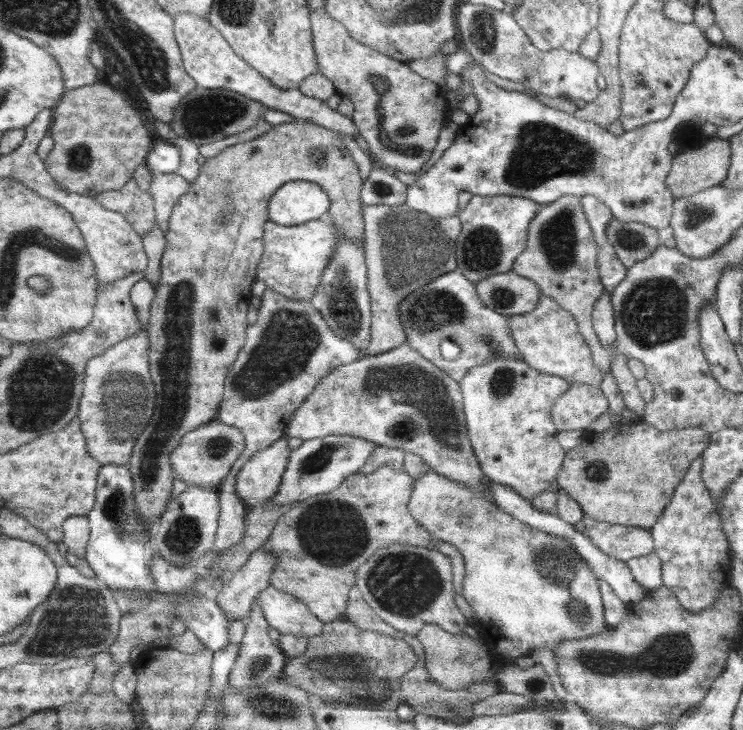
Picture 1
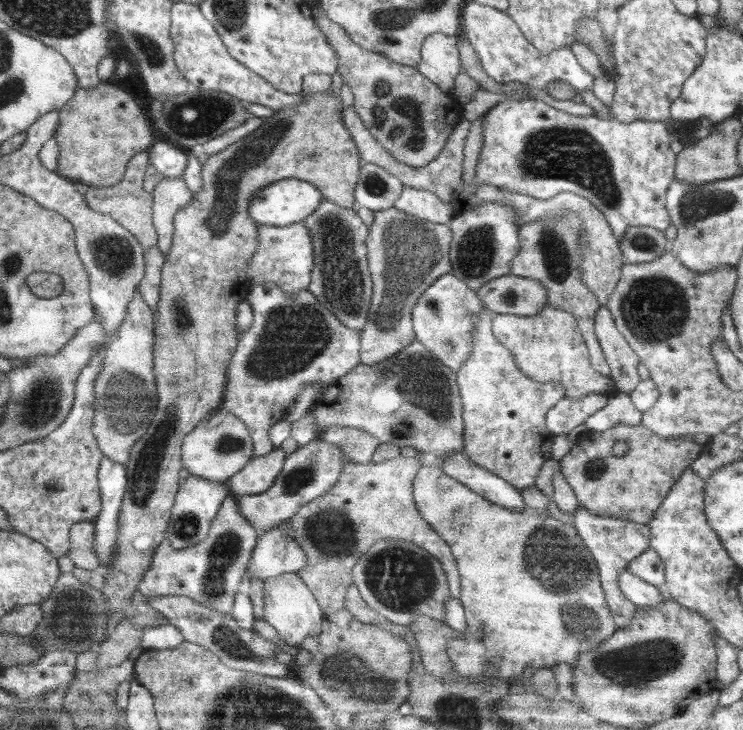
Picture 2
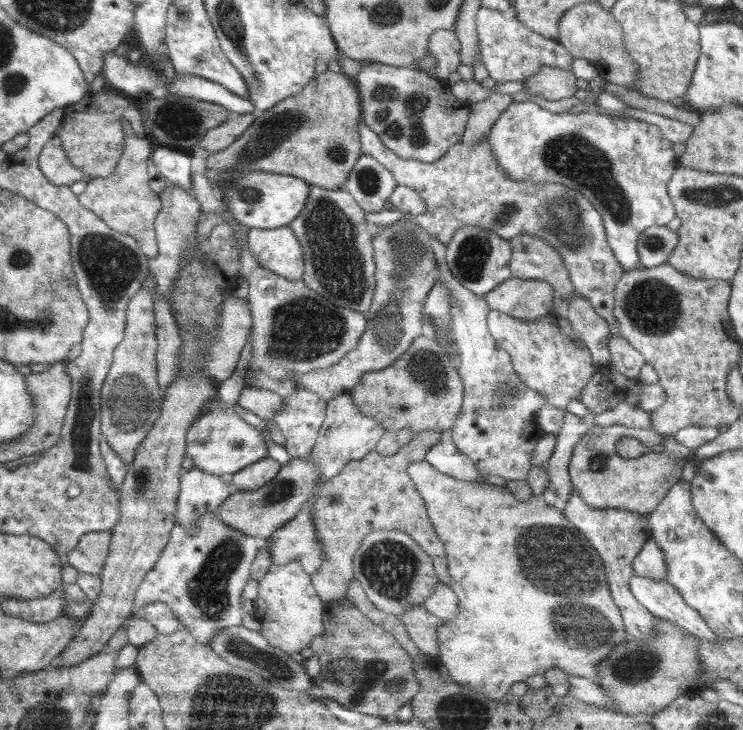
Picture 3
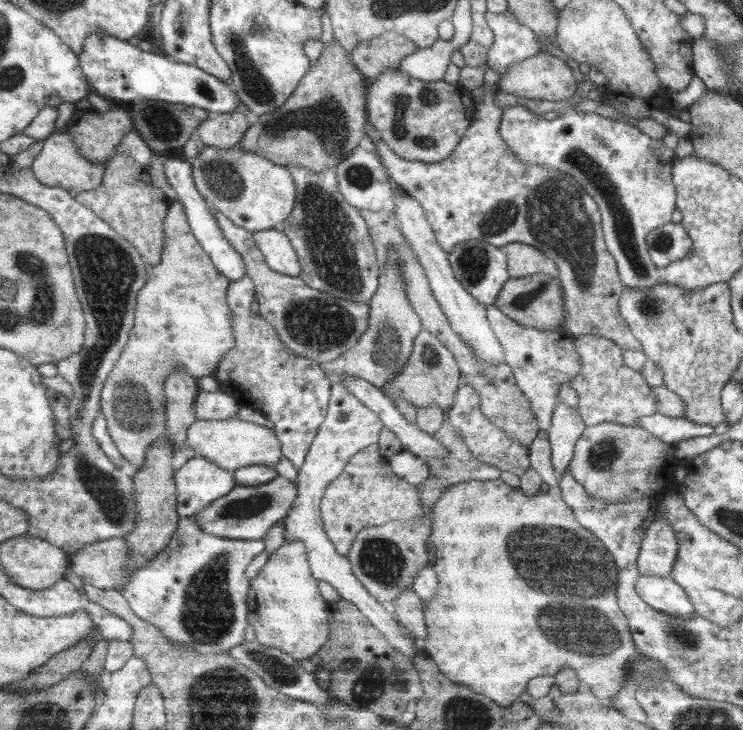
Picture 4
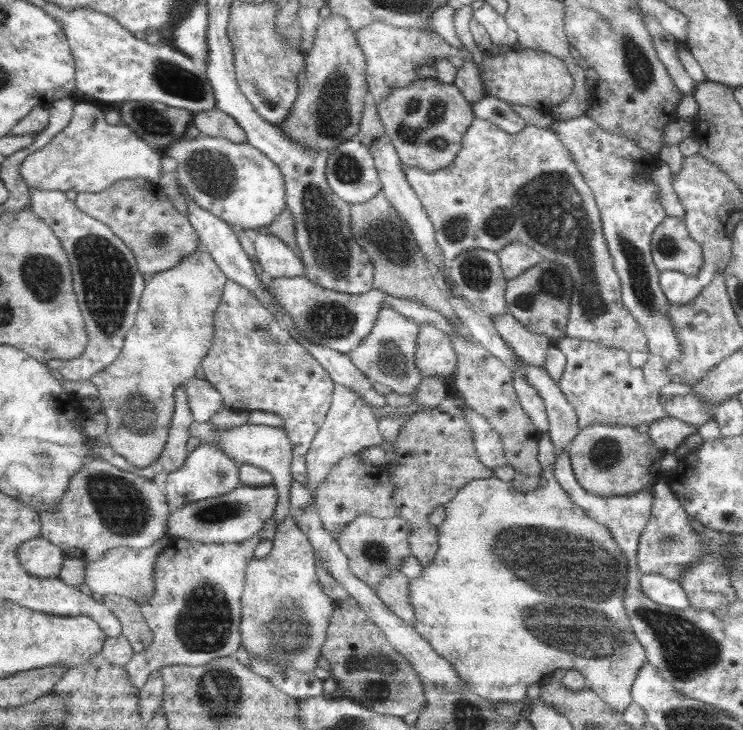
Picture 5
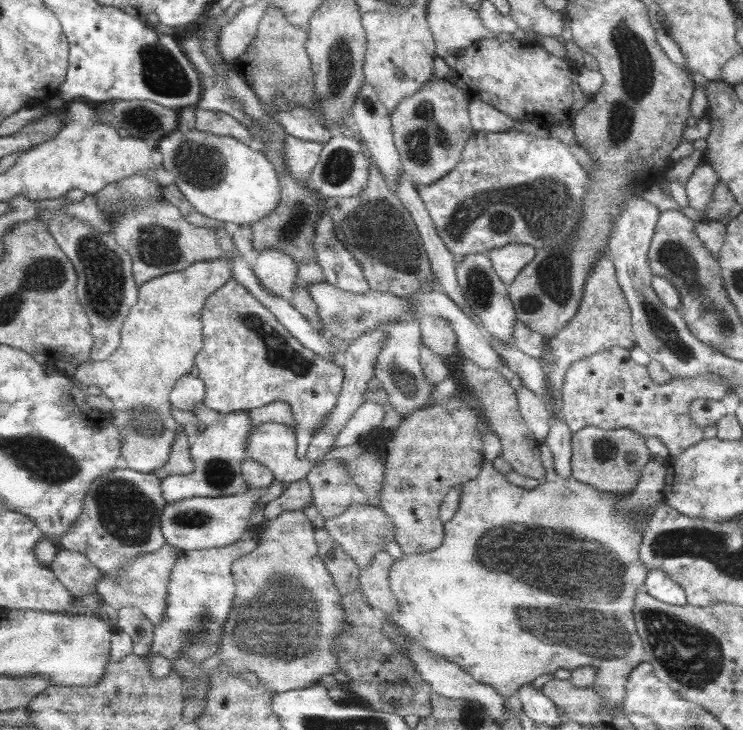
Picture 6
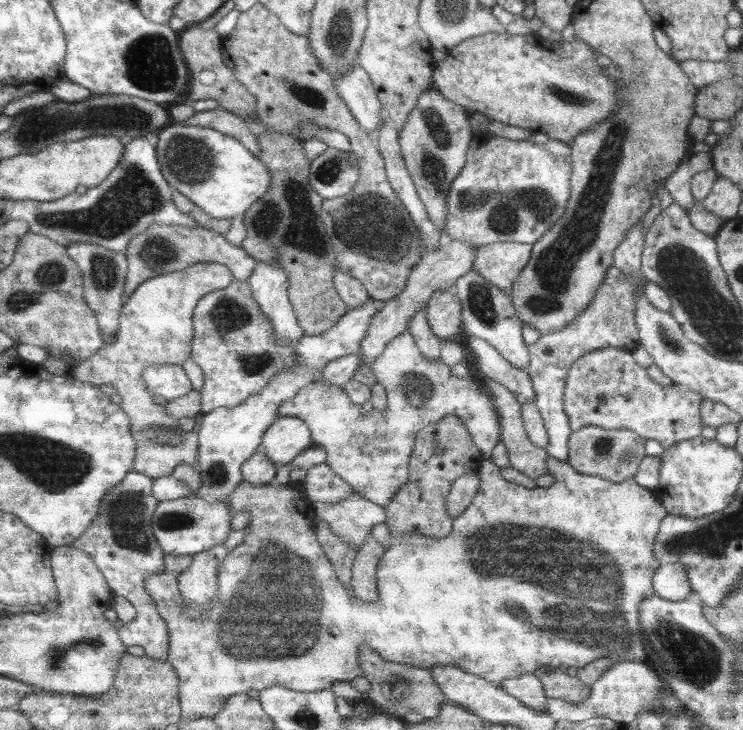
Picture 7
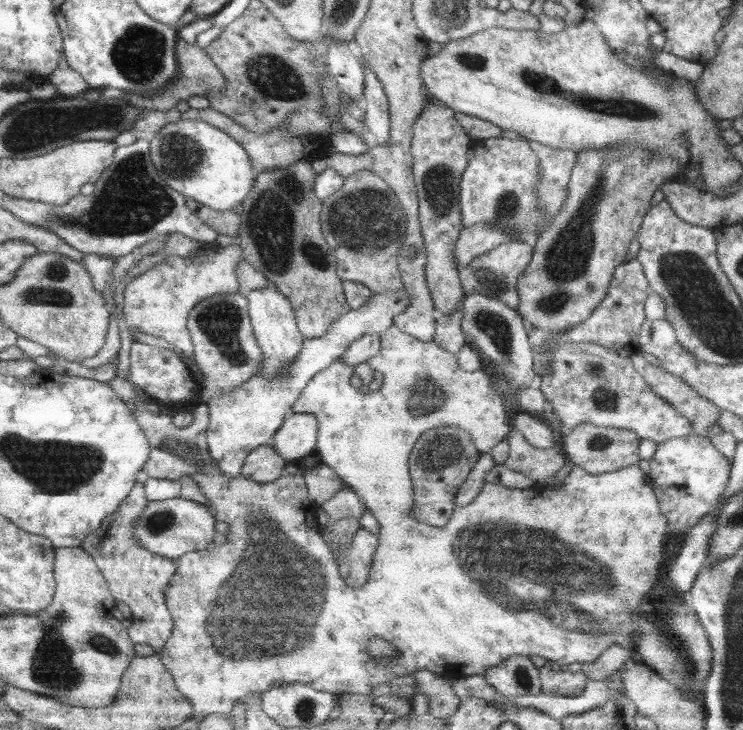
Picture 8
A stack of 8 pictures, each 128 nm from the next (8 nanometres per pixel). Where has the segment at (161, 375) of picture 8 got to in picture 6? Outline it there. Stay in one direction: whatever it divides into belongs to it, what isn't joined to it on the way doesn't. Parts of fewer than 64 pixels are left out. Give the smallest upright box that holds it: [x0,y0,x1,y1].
[169,374,206,412]

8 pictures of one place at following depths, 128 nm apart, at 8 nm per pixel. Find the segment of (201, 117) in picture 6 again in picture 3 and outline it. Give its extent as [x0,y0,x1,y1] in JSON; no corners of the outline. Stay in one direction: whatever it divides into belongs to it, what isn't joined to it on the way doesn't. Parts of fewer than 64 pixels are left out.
[199,114,256,152]

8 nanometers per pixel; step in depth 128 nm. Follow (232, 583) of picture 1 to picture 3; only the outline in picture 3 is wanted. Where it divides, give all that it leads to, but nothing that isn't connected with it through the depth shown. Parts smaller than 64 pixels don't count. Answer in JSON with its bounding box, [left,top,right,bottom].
[267,488,323,575]

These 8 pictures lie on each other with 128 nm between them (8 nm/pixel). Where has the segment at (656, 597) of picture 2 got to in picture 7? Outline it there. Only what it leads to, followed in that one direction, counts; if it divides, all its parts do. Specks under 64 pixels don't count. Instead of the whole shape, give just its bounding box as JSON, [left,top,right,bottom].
[653,563,691,601]

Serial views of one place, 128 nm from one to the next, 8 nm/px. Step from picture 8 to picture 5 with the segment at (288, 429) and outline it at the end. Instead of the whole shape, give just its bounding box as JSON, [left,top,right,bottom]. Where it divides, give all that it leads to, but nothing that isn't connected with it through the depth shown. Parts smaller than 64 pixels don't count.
[189,422,293,524]

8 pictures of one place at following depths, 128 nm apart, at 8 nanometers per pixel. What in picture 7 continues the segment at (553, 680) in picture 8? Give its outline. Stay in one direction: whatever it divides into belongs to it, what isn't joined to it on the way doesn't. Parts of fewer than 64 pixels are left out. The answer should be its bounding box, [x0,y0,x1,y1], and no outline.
[541,670,591,702]

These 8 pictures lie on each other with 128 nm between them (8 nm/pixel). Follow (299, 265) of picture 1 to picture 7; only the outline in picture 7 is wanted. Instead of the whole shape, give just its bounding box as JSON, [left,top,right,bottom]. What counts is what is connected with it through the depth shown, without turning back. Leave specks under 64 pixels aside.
[246,261,305,348]

